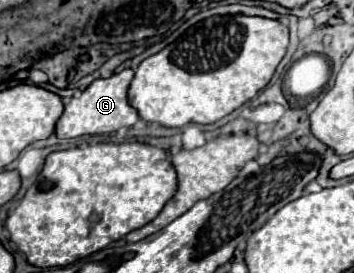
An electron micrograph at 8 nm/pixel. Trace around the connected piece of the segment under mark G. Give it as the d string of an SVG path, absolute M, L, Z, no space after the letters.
M123 69L121 73L111 75L109 79L93 81L79 97L73 97L69 105L65 105L65 111L55 127L55 135L59 139L69 139L81 135L105 135L105 133L115 133L121 127L133 127L139 115L127 101L127 87L131 79L133 79L133 71Z

